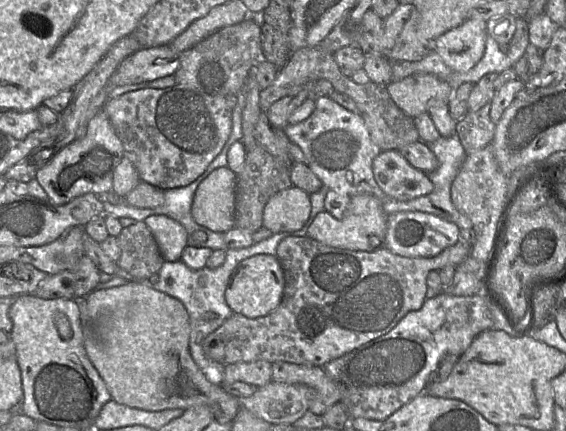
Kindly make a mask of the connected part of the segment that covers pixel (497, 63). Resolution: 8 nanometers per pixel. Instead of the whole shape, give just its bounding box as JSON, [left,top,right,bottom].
[449,17,529,89]

